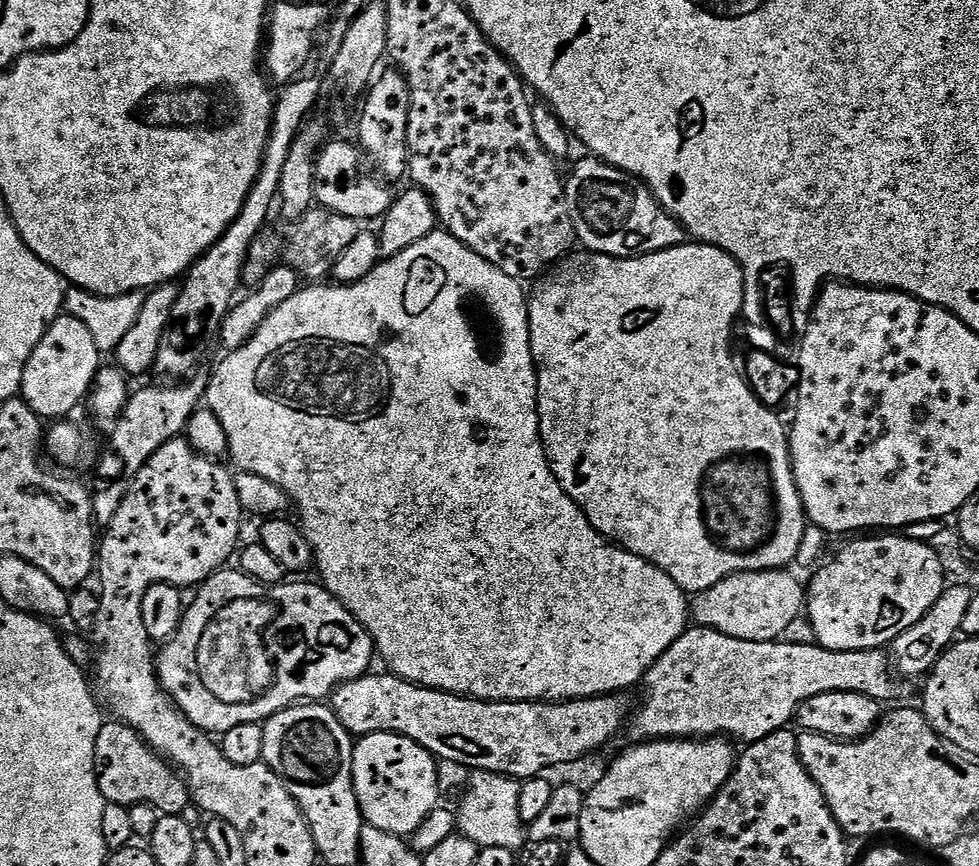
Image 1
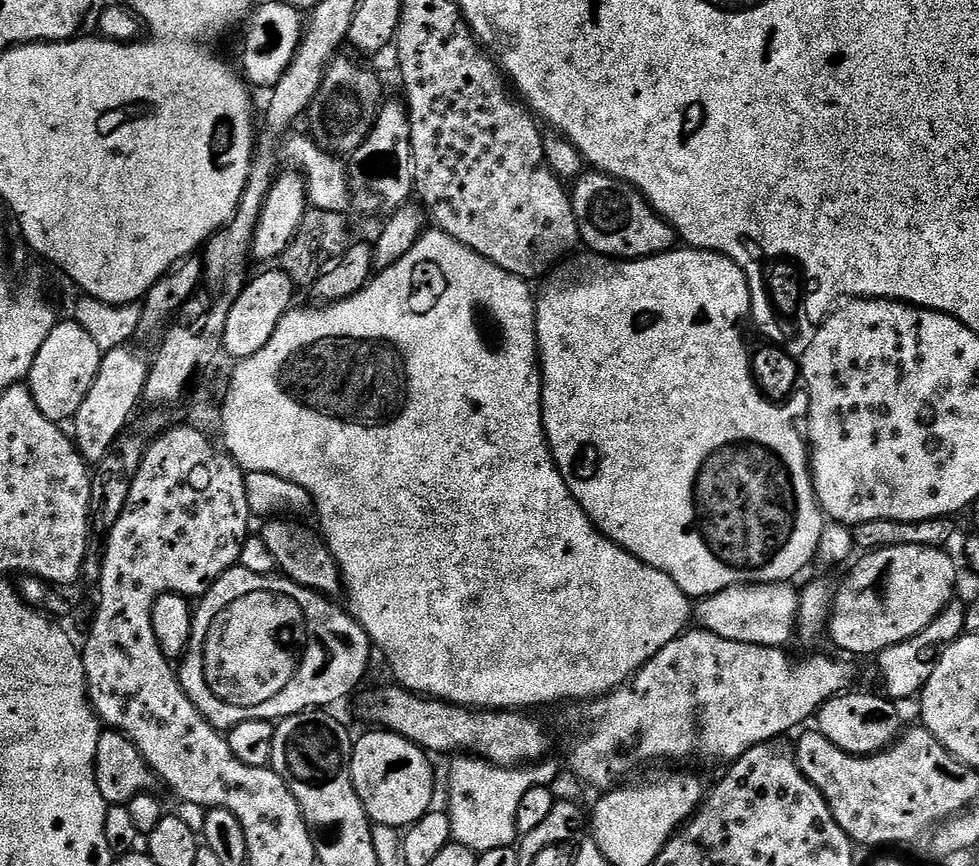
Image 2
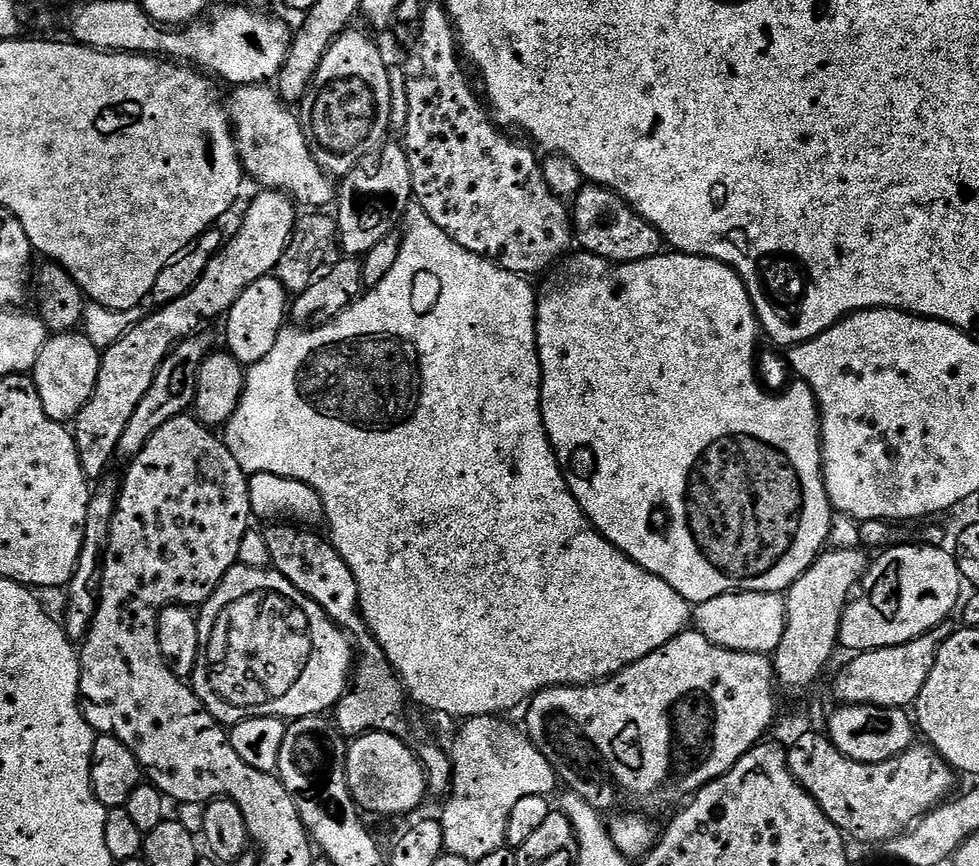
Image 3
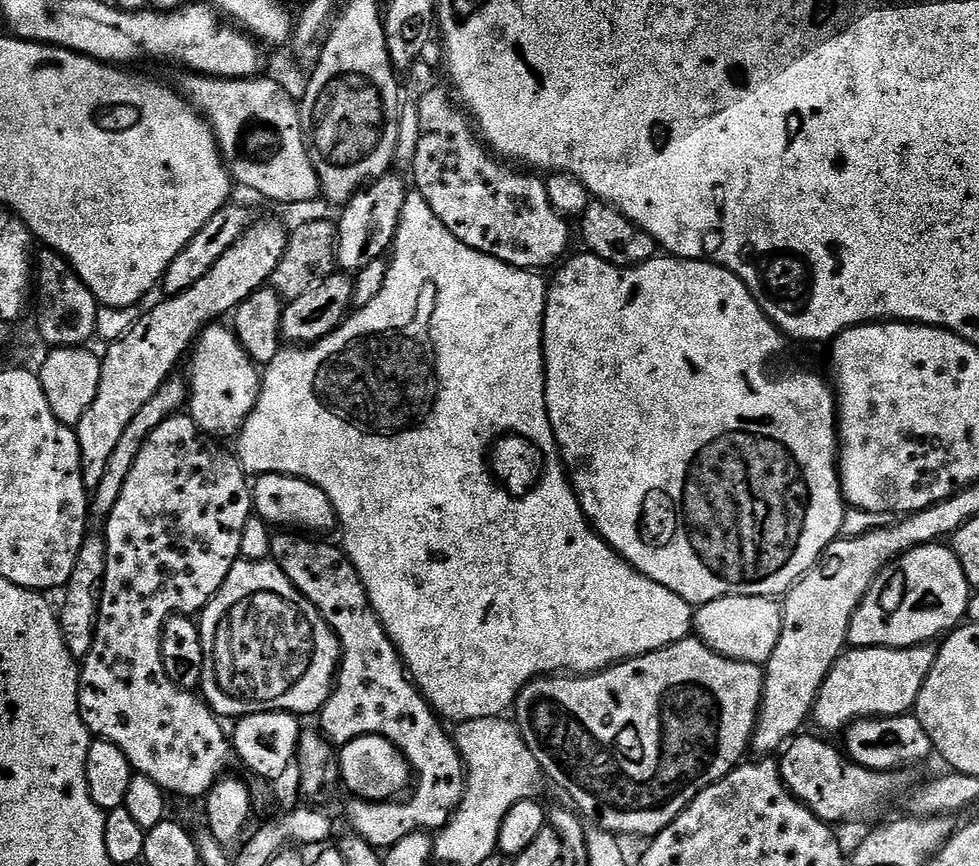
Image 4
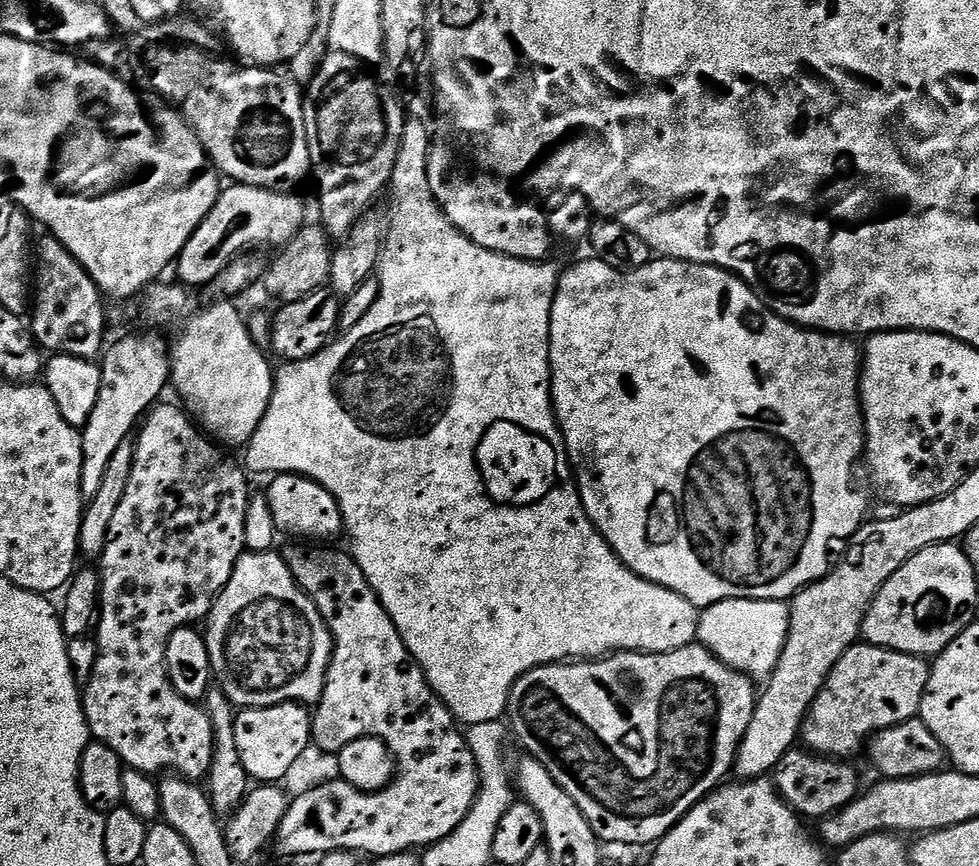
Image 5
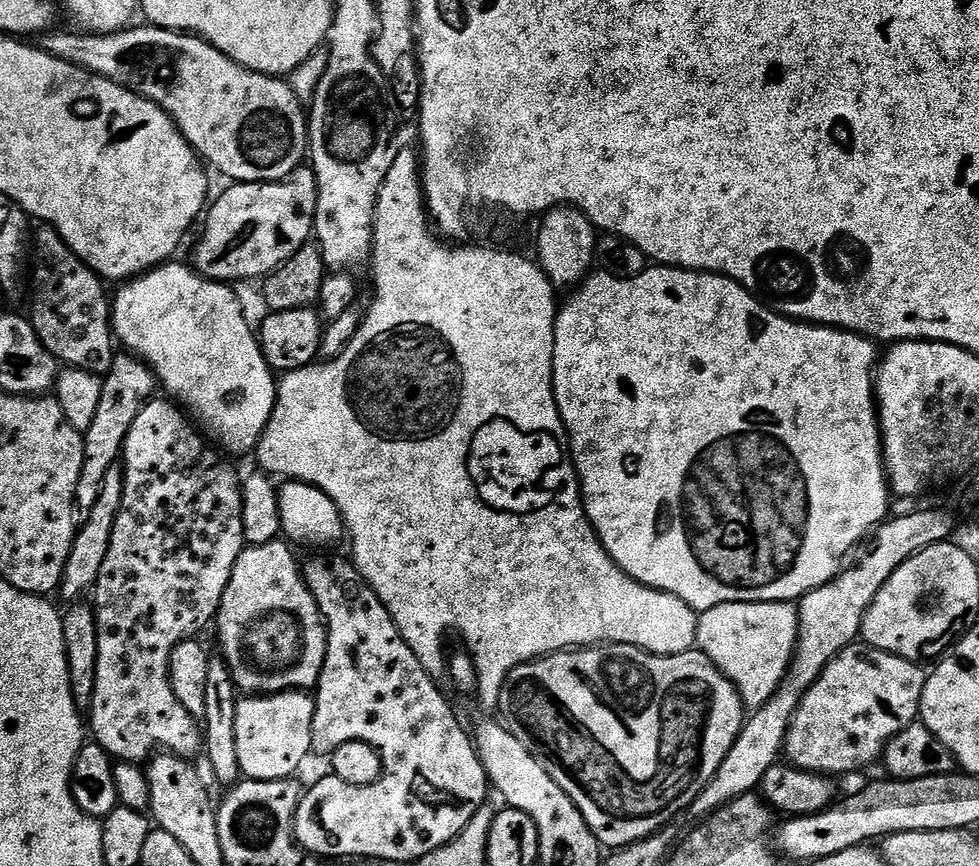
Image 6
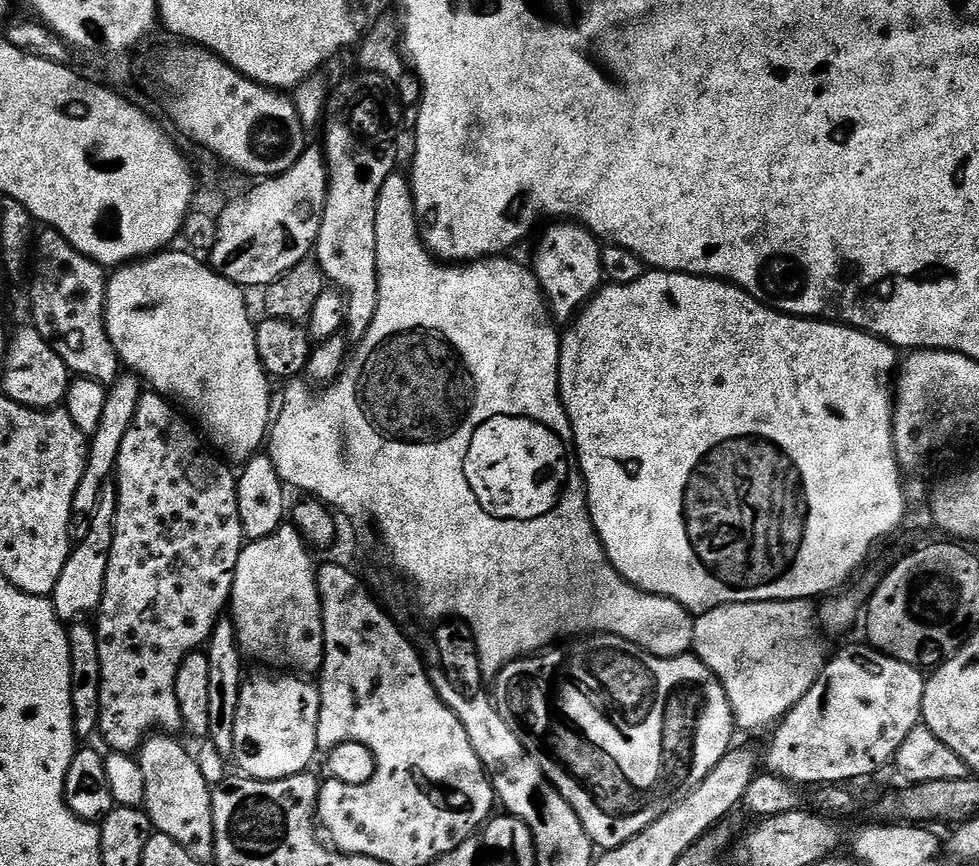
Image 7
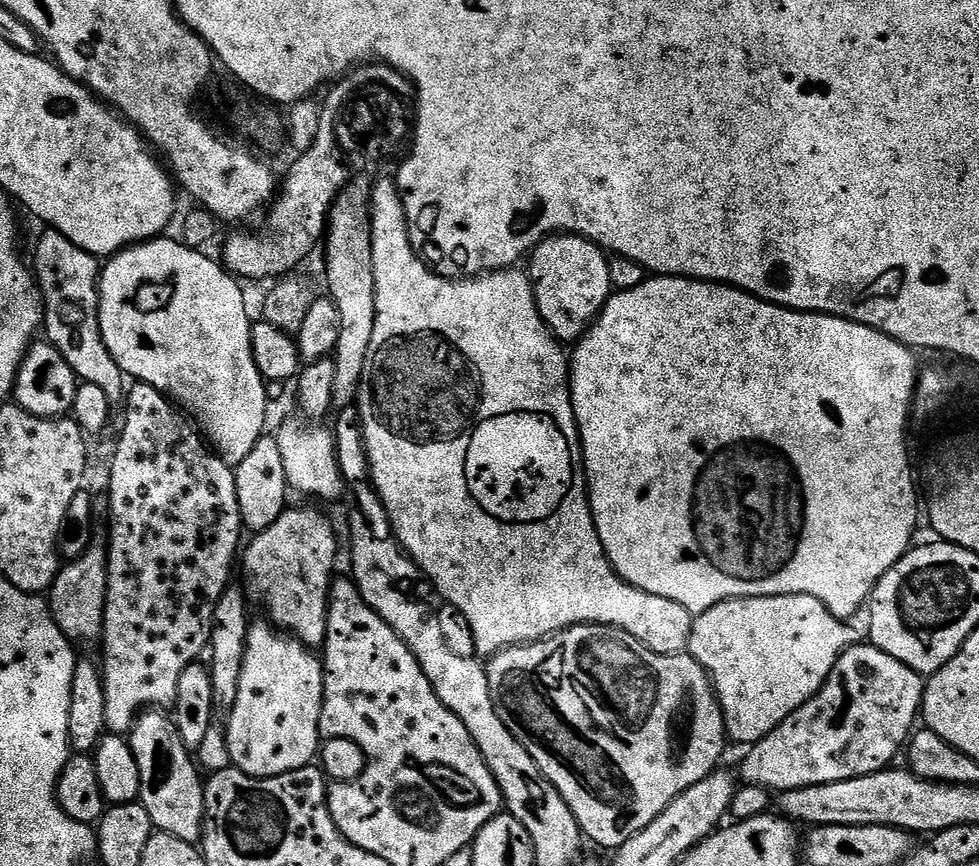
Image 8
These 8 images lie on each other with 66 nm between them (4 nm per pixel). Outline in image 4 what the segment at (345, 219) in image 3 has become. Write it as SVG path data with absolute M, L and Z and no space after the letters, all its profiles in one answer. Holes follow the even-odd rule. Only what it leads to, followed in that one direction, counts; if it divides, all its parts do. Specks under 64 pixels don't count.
M395 174L380 176L372 181L371 184L355 192L348 199L348 203L343 205L341 212L344 213L341 214L340 220L338 219L338 227L336 229L336 263L345 273L355 274L361 272L366 266L370 266L370 262L381 259L393 247L396 231L402 218L402 206L406 202L410 191L406 180L405 184L403 178L395 176Z

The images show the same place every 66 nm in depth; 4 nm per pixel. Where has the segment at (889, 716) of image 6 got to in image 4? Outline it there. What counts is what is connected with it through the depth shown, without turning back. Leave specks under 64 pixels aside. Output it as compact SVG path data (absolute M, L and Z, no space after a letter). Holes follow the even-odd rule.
M935 643L912 648L852 648L836 659L816 699L814 721L819 731L843 733L855 720L872 716L903 716L911 713L936 661Z

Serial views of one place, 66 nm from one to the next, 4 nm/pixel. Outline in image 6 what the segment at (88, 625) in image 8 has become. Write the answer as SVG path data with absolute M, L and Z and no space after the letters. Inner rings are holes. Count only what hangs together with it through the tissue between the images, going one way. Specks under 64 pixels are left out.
M117 462L106 470L106 478L102 478L102 490L98 494L98 502L83 517L76 533L76 541L72 543L70 558L66 558L66 570L60 579L59 595L64 595L68 602L76 602L84 595L91 593L96 587L96 579L102 570L102 562L106 562L106 550L110 550L110 538L114 530L114 522L118 518L118 510L122 506L124 493L124 466Z

